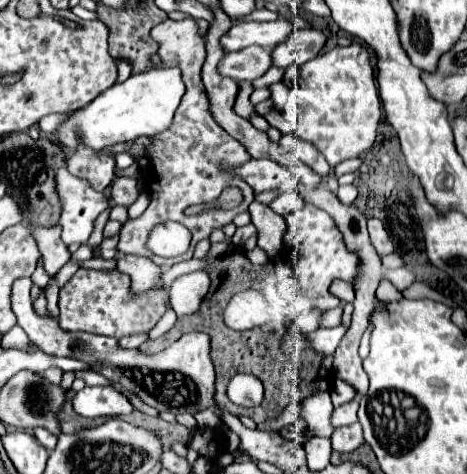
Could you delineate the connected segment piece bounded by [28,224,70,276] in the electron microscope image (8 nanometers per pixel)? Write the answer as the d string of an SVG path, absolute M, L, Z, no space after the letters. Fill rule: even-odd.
M30 224L28 228L30 228L30 232L38 244L44 270L50 276L54 276L70 260L70 252L64 246L64 242L60 240L60 226L58 224L56 226L34 226L34 224Z

